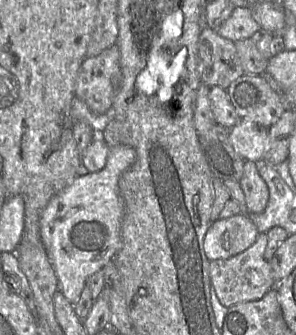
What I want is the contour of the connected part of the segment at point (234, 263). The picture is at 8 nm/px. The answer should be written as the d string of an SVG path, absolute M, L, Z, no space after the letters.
M259 233L255 243L244 252L228 259L210 261L211 284L221 304L227 308L263 298L276 287L270 261L264 258L268 243L267 233Z

